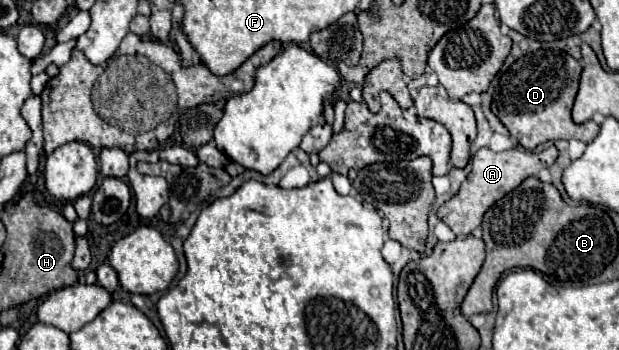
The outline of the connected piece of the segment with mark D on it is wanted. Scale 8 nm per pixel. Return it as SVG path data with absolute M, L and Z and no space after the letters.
M564 51L528 53L514 61L506 73L502 73L492 97L492 113L504 123L510 135L530 151L556 139L580 139L590 143L598 135L600 127L594 121L576 125L570 117L580 73L582 65Z

